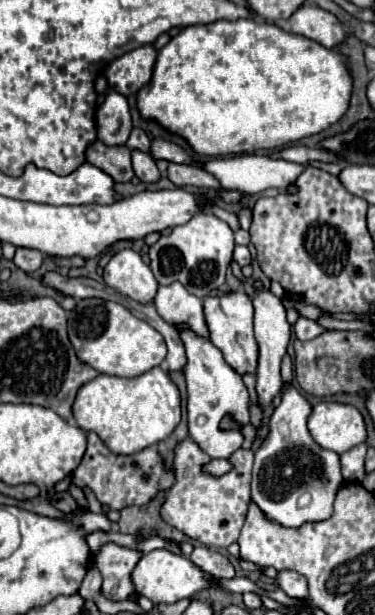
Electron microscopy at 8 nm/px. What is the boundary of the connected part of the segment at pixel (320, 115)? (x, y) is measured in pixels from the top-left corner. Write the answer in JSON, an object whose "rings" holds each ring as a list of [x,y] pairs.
{"rings":[[[239,18],[235,22],[217,20],[211,24],[203,24],[203,26],[187,26],[177,36],[173,36],[165,44],[165,48],[159,50],[157,62],[153,68],[153,76],[151,76],[149,84],[145,84],[137,94],[137,106],[139,106],[139,112],[143,118],[153,118],[161,126],[165,126],[169,132],[183,136],[199,156],[225,156],[225,154],[251,154],[255,150],[283,148],[289,142],[297,142],[305,136],[313,136],[313,134],[319,134],[321,130],[327,130],[347,112],[349,100],[351,100],[351,90],[353,90],[353,78],[351,78],[351,72],[347,68],[347,56],[345,54],[331,50],[331,48],[325,48],[315,40],[291,34],[291,32],[271,24],[271,22],[255,20],[255,18]]]}

